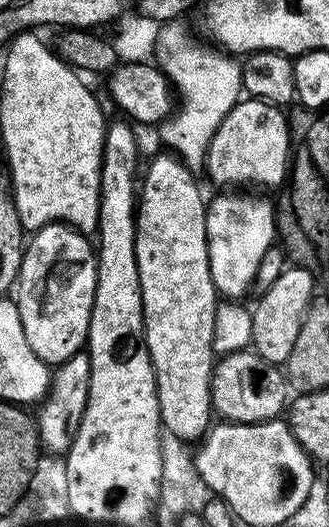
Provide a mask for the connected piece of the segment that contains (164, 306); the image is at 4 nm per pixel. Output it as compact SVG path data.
M163 152L154 157L143 173L135 215L135 240L140 278L145 344L157 384L158 413L163 429L182 442L197 441L209 431L213 413L210 375L214 365L215 310L218 293L212 282L207 254L206 200L194 180L195 173L179 158Z

